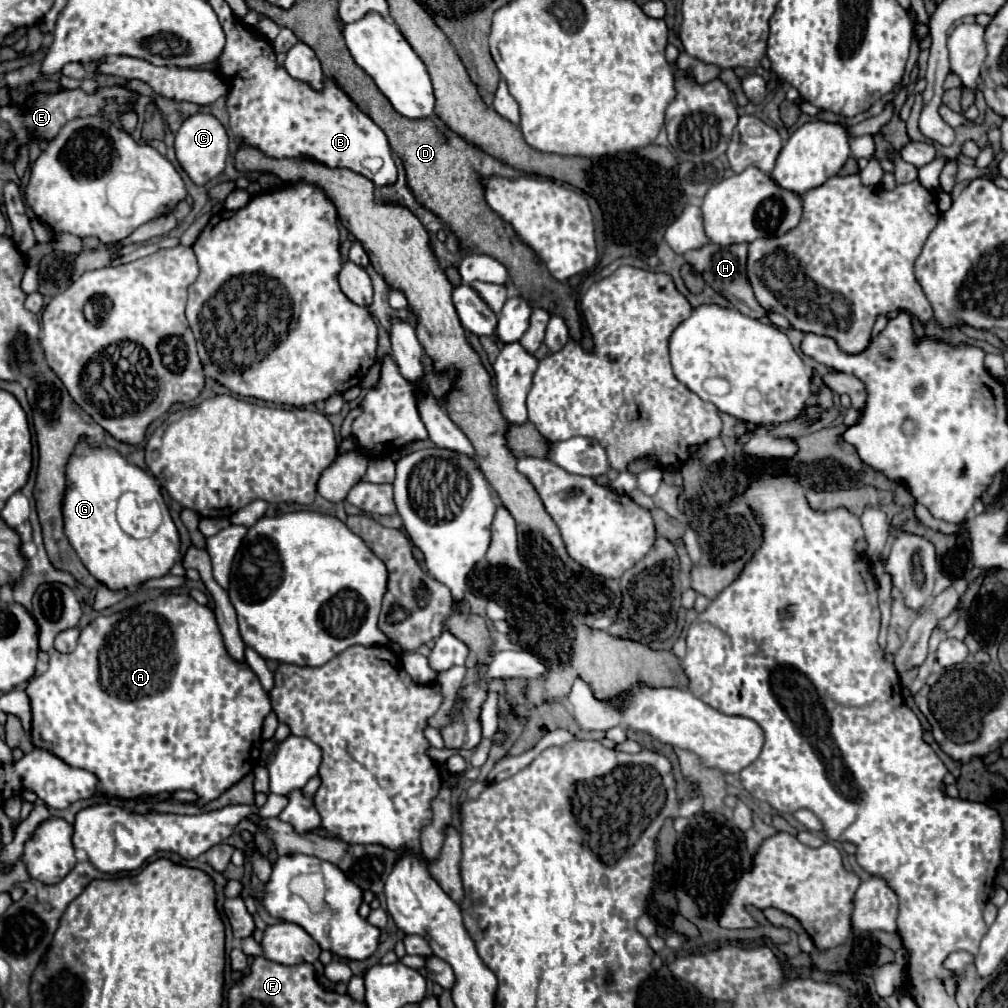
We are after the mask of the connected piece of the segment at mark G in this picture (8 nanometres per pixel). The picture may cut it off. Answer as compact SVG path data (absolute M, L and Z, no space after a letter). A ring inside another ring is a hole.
M80 441L66 465L66 481L68 489L62 503L64 531L84 567L98 583L110 591L140 587L148 579L168 575L174 563L182 559L178 529L170 519L156 479L140 467L130 465L118 451L110 447L90 447L86 441ZM126 491L136 493L138 501L156 501L162 507L164 521L148 539L132 539L116 521L116 503Z

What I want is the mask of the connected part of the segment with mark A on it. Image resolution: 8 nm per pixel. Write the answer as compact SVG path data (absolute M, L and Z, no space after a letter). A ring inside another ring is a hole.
M166 595L128 611L120 611L108 617L104 615L96 617L92 623L88 623L80 631L78 647L74 649L74 653L52 651L48 671L34 677L28 683L26 693L32 705L32 743L40 749L52 751L54 755L58 755L62 761L66 761L72 767L80 767L94 773L98 777L100 791L108 795L116 795L120 799L138 799L142 795L158 795L158 793L170 793L176 789L188 789L198 795L198 801L196 801L198 807L218 799L226 789L238 783L244 775L248 775L260 763L262 723L264 723L264 717L272 711L268 691L260 685L256 673L246 663L240 663L228 655L214 611L210 607L196 603L190 595Z

